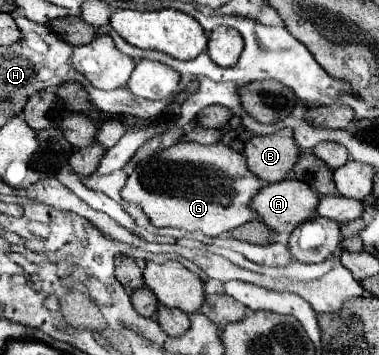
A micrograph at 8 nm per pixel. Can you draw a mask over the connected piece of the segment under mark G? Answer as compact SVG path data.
M178 142L164 152L142 160L128 176L120 194L126 202L136 202L158 228L174 226L206 236L220 236L256 218L248 202L260 188L260 180L248 172L240 152L234 152L224 144L202 146Z

